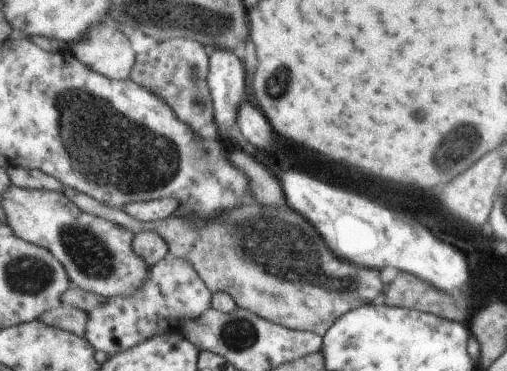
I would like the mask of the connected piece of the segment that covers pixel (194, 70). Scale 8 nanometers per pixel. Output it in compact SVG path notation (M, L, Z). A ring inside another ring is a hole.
M172 37L136 54L136 62L130 78L160 95L187 125L201 137L217 137L219 127L214 116L214 101L208 82L210 57L203 42L192 37Z

